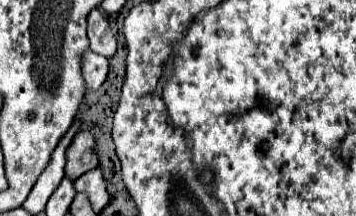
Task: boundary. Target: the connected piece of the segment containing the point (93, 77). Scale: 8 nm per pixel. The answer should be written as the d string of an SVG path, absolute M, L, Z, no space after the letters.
M86 51L82 55L82 77L86 81L86 89L98 89L108 75L108 59Z

